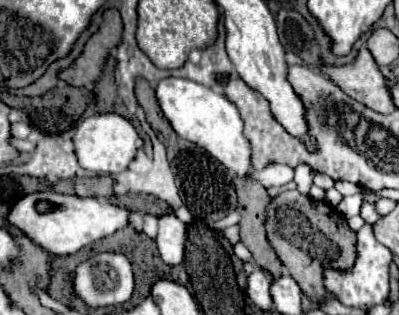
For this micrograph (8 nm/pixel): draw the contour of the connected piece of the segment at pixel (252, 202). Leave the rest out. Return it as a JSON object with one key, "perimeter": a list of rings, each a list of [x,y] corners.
{"perimeter":[[[235,178],[235,190],[239,198],[237,210],[243,214],[239,222],[241,242],[249,248],[255,264],[261,270],[267,270],[273,278],[279,278],[283,274],[283,264],[279,262],[273,246],[267,242],[267,232],[265,232],[267,206],[271,198],[257,180]]]}

